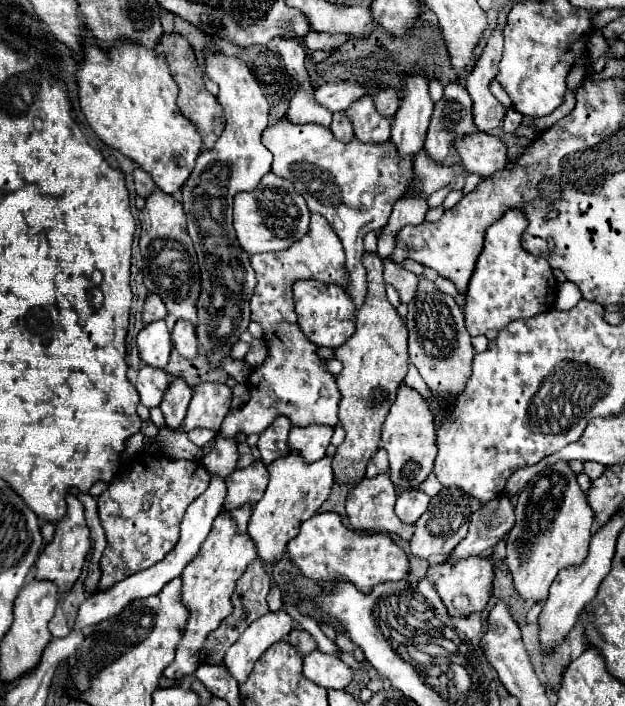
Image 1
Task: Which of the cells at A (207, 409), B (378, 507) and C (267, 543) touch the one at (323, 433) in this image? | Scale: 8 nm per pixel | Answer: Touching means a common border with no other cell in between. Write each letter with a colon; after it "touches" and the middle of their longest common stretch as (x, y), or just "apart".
A: apart
B: apart
C: touches (305, 458)

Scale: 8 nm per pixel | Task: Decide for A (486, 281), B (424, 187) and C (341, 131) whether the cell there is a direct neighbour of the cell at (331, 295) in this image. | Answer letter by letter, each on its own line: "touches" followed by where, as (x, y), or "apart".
A: apart
B: apart
C: apart

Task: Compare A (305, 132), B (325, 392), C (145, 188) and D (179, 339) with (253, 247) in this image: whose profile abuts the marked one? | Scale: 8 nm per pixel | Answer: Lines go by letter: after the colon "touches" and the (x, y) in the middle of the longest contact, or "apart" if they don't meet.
A: touches (294, 189)
B: touches (290, 245)
C: apart
D: apart

